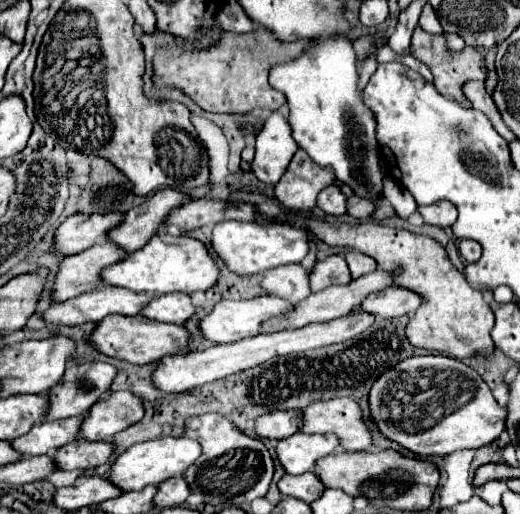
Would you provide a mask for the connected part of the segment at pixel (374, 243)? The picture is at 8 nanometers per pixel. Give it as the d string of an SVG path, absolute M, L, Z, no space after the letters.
M303 219L303 223L329 245L345 243L351 249L359 249L365 255L371 255L377 261L379 269L393 271L395 267L401 267L401 275L395 279L395 285L417 291L423 297L423 305L415 311L411 323L407 325L407 339L413 347L423 347L455 359L475 355L489 357L495 351L493 339L489 335L493 327L493 311L489 309L485 297L475 291L451 265L445 249L437 241L379 223L349 225L321 219Z

